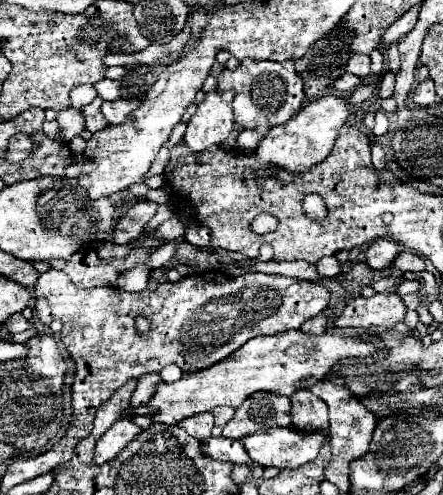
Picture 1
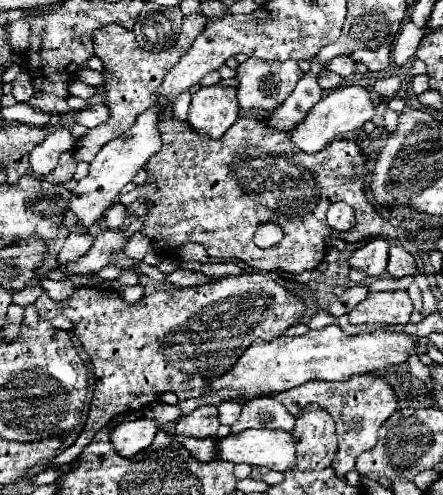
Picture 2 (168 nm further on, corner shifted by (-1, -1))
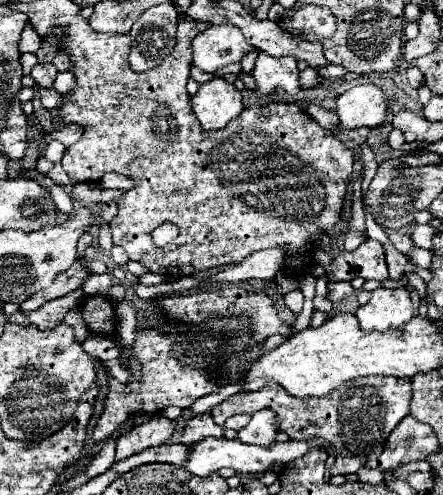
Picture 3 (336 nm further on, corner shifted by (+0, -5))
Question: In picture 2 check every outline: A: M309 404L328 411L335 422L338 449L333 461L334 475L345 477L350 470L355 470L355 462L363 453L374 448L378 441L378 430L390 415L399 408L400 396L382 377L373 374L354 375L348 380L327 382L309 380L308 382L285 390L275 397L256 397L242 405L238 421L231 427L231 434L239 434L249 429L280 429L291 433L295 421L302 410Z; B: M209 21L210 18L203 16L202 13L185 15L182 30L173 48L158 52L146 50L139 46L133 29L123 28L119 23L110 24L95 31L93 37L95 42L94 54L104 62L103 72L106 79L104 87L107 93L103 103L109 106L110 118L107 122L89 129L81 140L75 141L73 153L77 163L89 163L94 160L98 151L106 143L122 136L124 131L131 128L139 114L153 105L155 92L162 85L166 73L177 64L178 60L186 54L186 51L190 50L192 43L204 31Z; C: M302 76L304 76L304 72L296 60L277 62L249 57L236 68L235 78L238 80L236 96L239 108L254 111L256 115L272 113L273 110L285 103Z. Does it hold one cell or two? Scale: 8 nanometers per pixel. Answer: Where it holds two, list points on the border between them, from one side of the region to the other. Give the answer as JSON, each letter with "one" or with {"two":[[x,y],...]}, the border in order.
{"A":{"two":[[275,396],[285,407],[296,417]]},"B":"one","C":"one"}

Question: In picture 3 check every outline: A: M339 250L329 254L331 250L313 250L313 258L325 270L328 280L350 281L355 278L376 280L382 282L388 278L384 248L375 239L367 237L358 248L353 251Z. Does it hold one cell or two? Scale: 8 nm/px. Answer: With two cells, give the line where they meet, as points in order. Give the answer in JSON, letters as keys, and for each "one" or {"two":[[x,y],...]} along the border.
{"A":"one"}

